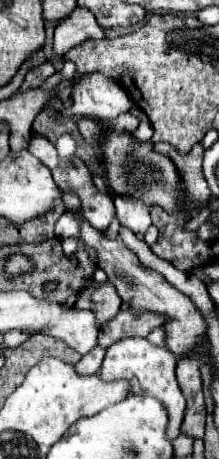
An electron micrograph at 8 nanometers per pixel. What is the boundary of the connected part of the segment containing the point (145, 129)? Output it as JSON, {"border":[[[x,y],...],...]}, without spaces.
{"border":[[[145,117],[145,119],[139,123],[137,131],[133,133],[133,141],[137,141],[137,143],[147,143],[151,137],[153,137],[153,129],[151,129],[151,125],[149,125],[149,119]]]}

